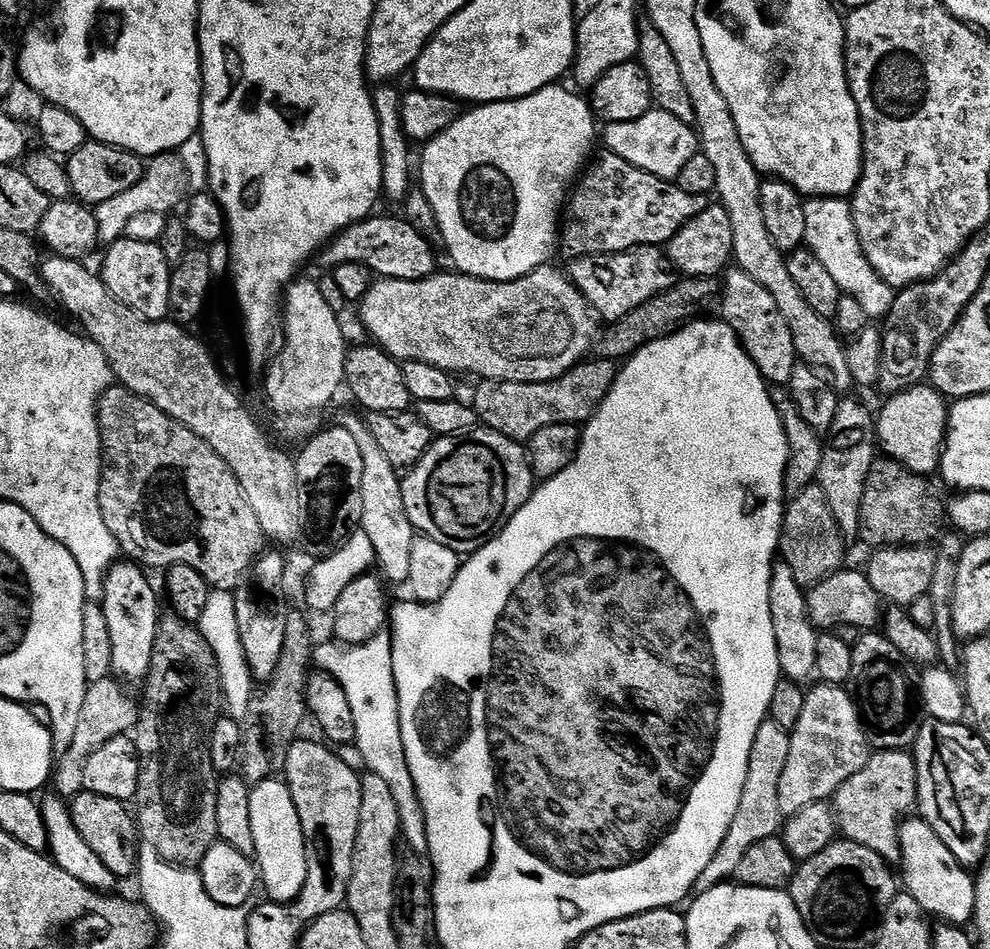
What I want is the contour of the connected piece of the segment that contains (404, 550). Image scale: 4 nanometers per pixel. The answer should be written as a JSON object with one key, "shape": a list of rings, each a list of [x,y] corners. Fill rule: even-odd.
{"shape":[[[367,423],[351,425],[354,438],[358,438],[358,450],[362,450],[362,522],[360,528],[370,537],[376,551],[376,568],[389,585],[407,585],[410,578],[410,546],[414,546],[418,535],[406,514],[402,502],[402,480],[398,469],[390,466],[382,454],[378,442],[370,434]]]}

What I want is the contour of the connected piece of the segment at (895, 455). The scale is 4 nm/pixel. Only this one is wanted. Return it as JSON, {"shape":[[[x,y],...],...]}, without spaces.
{"shape":[[[917,386],[899,392],[896,396],[888,396],[885,404],[881,406],[880,412],[875,417],[876,442],[879,451],[887,459],[897,460],[902,466],[906,466],[914,474],[931,477],[941,467],[941,456],[945,449],[945,436],[948,432],[949,401],[931,386]]]}

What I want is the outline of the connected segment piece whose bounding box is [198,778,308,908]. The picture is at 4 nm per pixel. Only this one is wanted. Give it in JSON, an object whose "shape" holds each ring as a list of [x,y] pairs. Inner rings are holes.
{"shape":[[[273,778],[263,780],[261,784],[255,785],[250,794],[250,826],[254,829],[254,846],[256,855],[254,857],[242,854],[234,850],[234,846],[223,842],[217,842],[206,854],[204,861],[199,864],[198,871],[206,894],[214,898],[227,908],[243,908],[249,903],[248,899],[256,892],[256,868],[252,863],[260,867],[260,880],[268,891],[267,899],[273,904],[290,904],[302,894],[302,886],[306,886],[306,870],[308,869],[308,855],[306,854],[306,842],[302,834],[302,822],[298,822],[298,809],[294,807],[294,798],[290,794],[287,783],[283,779]]]}

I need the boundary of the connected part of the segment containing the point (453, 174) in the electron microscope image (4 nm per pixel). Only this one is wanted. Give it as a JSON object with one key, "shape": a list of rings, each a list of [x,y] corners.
{"shape":[[[560,87],[543,88],[517,100],[499,100],[497,104],[481,104],[473,107],[468,110],[472,112],[465,111],[460,119],[454,122],[454,126],[450,126],[440,136],[423,145],[424,157],[421,160],[419,157],[418,160],[418,184],[434,208],[444,239],[443,247],[446,251],[448,250],[449,258],[456,263],[454,268],[457,273],[477,276],[483,280],[517,280],[534,270],[545,267],[551,261],[548,259],[552,256],[552,247],[554,249],[557,247],[558,237],[562,231],[562,209],[569,199],[570,189],[577,183],[582,169],[593,155],[592,143],[595,140],[597,143],[598,140],[598,121],[592,115],[591,103],[585,97],[583,100],[582,97],[575,96],[574,93]]]}

